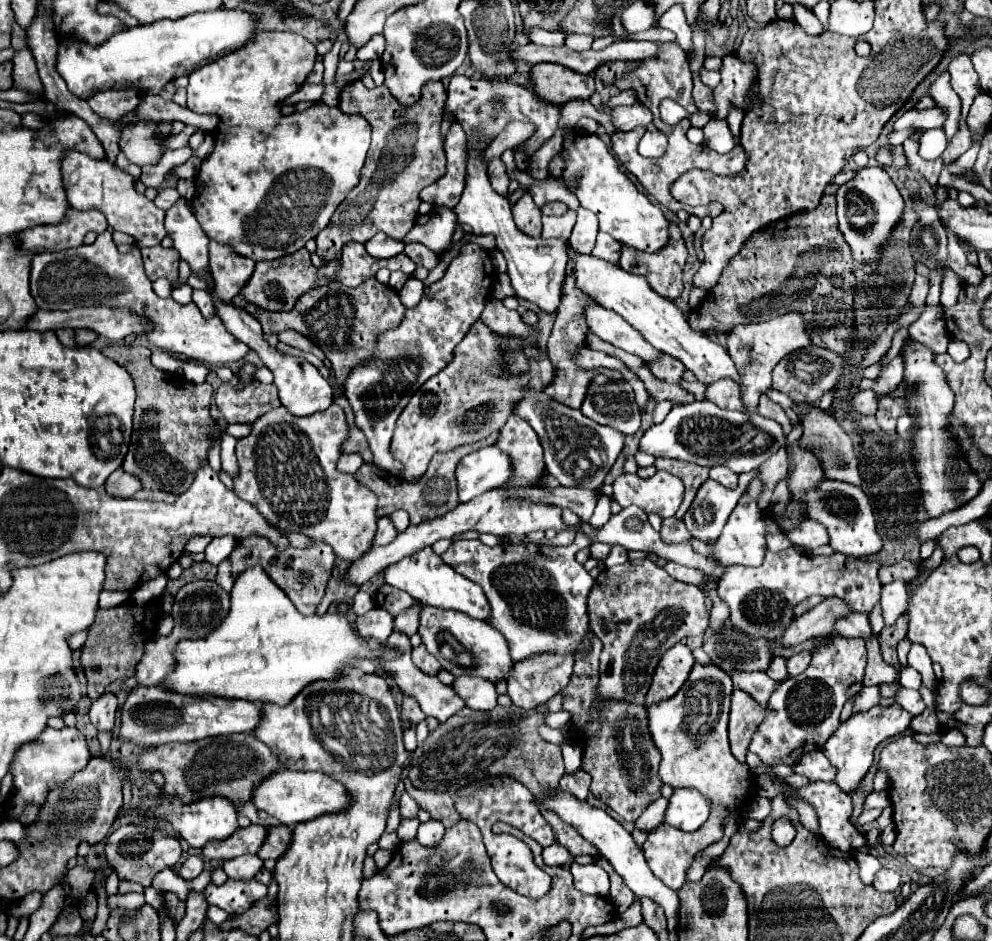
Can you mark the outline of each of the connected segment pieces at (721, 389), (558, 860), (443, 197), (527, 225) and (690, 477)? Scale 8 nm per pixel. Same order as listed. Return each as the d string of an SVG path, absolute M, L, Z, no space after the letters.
M715 382L715 386L707 386L707 398L725 410L745 412L745 404L741 400L741 388L735 382Z
M555 844L555 846L549 846L543 850L543 860L547 866L561 866L573 858L571 858L571 854L567 854L567 848L563 848L561 844Z
M453 122L447 136L445 136L445 152L447 152L447 174L421 190L419 198L429 202L433 208L445 206L445 208L455 208L461 192L465 188L465 130L461 124Z
M523 194L519 202L513 206L513 218L519 230L527 236L541 236L541 210L535 206L531 194Z
M657 458L655 466L659 470L667 470L667 472L675 474L685 484L685 498L683 498L683 504L681 504L681 510L677 510L677 514L675 514L681 520L683 514L687 512L687 508L691 506L699 486L709 478L709 468L687 464L687 462L679 462L679 460L663 460L663 458Z

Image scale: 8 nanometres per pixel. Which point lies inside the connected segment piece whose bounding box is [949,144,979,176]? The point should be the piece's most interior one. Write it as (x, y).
(966, 161)

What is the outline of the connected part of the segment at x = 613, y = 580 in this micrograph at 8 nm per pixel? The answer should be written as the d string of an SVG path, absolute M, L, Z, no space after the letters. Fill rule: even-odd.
M649 558L603 568L587 602L591 628L603 642L599 696L605 700L615 698L645 704L645 694L663 654L683 638L701 636L709 628L709 610L703 592L695 586L675 582Z

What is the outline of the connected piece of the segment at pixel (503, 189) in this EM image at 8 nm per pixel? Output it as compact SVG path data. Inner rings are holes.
M495 158L488 164L487 173L490 182L493 182L495 190L503 196L507 196L507 186L509 186L509 178L506 173L505 164L501 158Z

